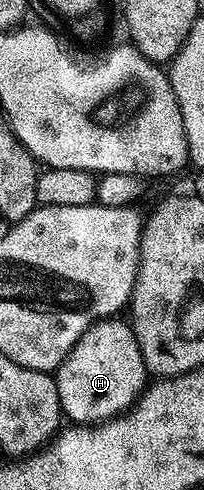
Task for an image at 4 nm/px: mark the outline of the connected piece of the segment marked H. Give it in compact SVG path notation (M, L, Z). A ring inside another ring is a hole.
M102 319L95 322L71 347L67 359L55 371L57 390L61 412L66 418L70 417L73 425L96 425L111 417L119 417L126 409L132 409L137 404L138 397L145 392L151 374L145 368L143 351L139 351L139 343L133 334L132 324L128 320Z

